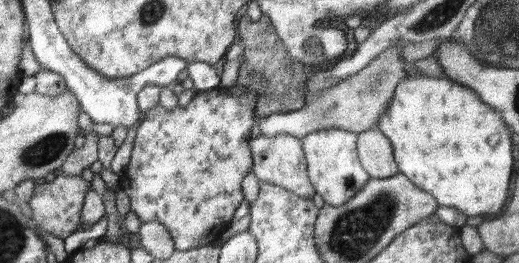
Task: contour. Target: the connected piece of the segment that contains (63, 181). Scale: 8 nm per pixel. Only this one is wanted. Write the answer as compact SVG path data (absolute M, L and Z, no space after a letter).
M58 175L54 181L50 183L40 183L35 185L32 198L28 204L32 209L31 222L33 228L36 226L43 229L46 233L52 233L60 239L66 239L71 233L80 230L80 213L85 205L85 197L88 191L92 190L91 183L82 179L82 177L69 177L68 175Z

